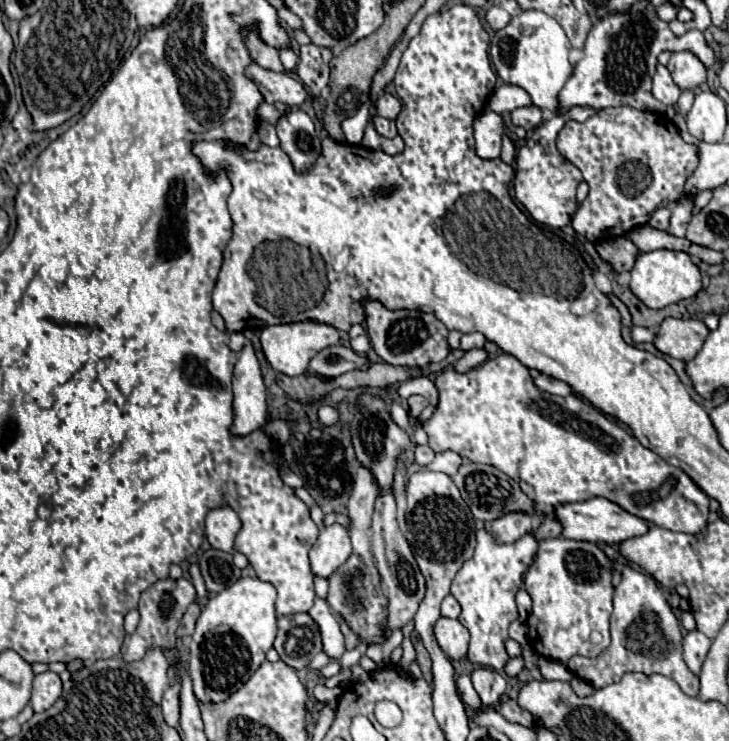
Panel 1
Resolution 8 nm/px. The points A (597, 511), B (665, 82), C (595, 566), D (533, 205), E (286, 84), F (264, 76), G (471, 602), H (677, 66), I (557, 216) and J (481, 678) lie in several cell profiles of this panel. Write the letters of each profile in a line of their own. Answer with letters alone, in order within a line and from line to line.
A
B
C
D I
E F
G
H
J

